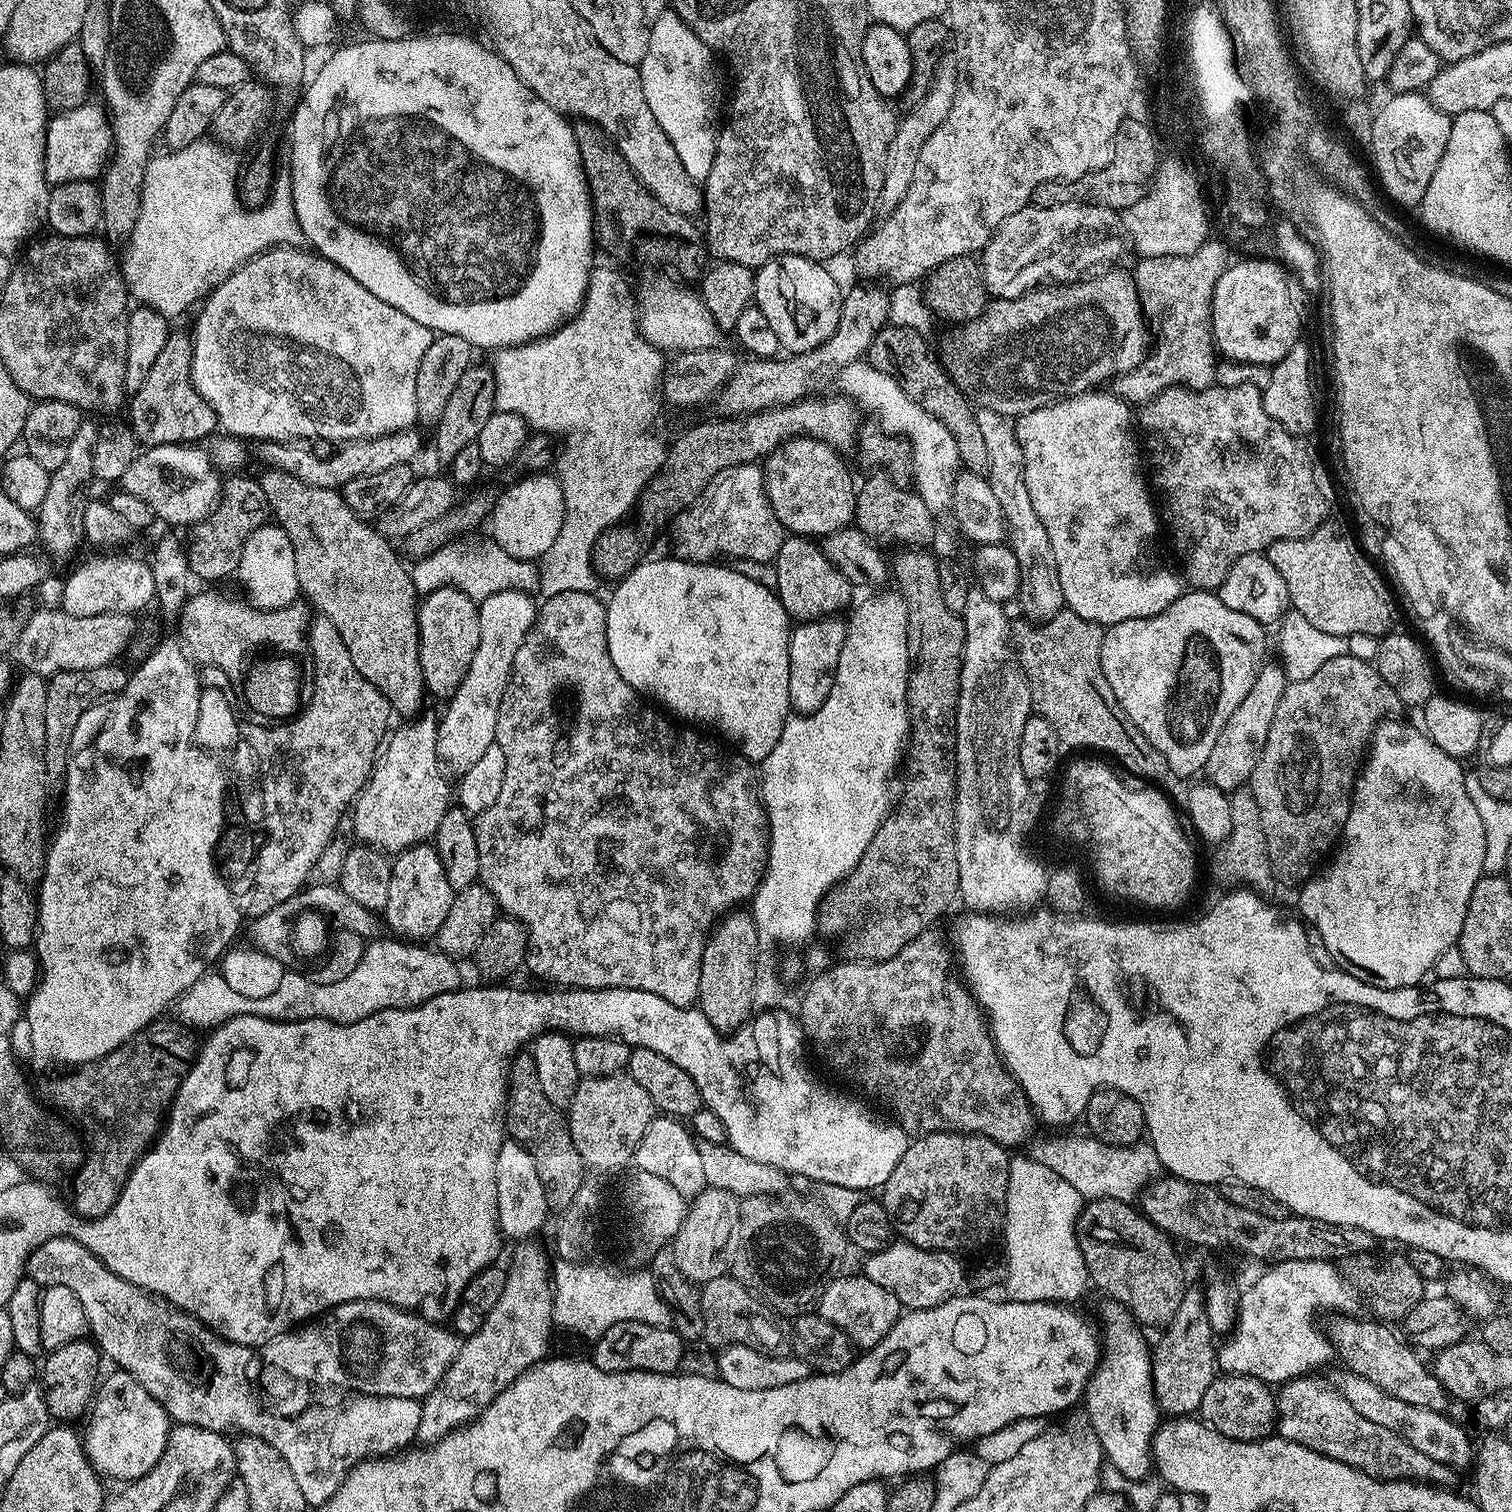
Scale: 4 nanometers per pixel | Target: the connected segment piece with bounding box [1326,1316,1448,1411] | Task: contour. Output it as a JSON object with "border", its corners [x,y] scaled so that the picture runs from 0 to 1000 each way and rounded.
{"border":[[[884,870],[877,878],[877,883],[881,889],[883,896],[886,897],[891,907],[898,909],[898,911],[903,911],[903,914],[909,914],[911,919],[917,919],[917,922],[940,931],[950,933],[956,932],[958,923],[950,912],[949,908],[938,898],[933,892],[929,892],[922,882],[913,876],[906,876],[903,873],[896,873],[894,870]]]}

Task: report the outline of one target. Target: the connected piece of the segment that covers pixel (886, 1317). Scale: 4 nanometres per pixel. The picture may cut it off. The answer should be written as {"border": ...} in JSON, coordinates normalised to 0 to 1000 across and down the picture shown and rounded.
{"border":[[[570,843],[556,844],[554,847],[550,847],[542,853],[541,870],[546,872],[546,874],[554,877],[554,880],[559,881],[567,892],[577,892],[595,872],[597,864],[594,858],[591,858],[591,856],[583,853],[581,848],[575,848],[575,845]]]}

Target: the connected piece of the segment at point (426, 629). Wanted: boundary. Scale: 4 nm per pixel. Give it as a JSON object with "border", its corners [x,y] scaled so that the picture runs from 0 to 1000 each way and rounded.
{"border":[[[300,389],[287,390],[277,397],[275,413],[278,420],[278,440],[281,456],[288,460],[298,462],[303,456],[306,448],[316,427],[316,406],[315,397]]]}

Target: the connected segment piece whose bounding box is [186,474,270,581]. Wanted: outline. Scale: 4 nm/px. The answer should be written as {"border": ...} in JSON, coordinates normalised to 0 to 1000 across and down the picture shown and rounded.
{"border":[[[153,313],[153,315],[147,318],[147,327],[146,333],[143,337],[136,343],[130,344],[126,347],[123,359],[123,367],[124,369],[124,376],[126,377],[128,382],[132,384],[148,384],[151,380],[155,379],[160,361],[163,356],[169,349],[173,349],[174,347],[178,346],[179,339],[176,327],[173,327],[173,321],[171,317],[161,313]]]}

